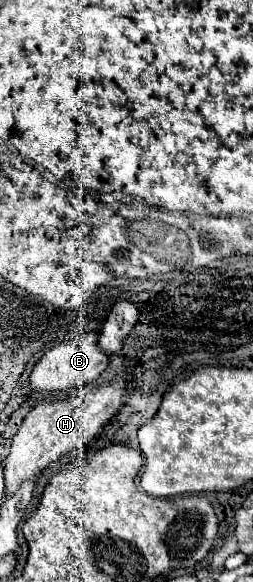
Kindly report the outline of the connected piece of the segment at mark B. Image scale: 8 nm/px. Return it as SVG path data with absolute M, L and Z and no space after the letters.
M85 332L69 342L57 344L51 350L47 350L45 356L35 364L29 382L31 382L33 390L47 392L47 394L63 392L63 390L71 390L71 388L85 388L85 386L93 384L105 372L107 364L109 364L109 358L99 350L97 334Z

